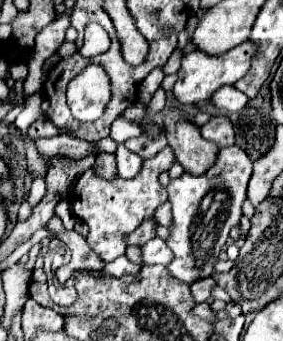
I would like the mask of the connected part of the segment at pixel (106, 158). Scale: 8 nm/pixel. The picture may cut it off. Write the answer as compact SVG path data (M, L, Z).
M97 153L95 163L93 163L93 171L103 179L113 179L117 173L115 155L113 153Z

